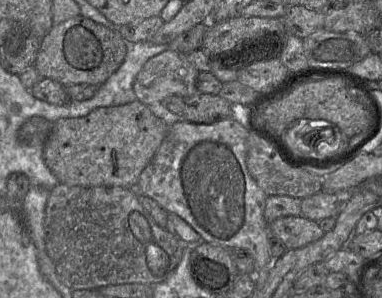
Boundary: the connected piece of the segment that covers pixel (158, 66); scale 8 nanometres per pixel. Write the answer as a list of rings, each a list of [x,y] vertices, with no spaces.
[[[166,50],[144,64],[133,82],[133,91],[146,106],[171,96],[187,98],[198,92],[198,73],[186,54]]]

